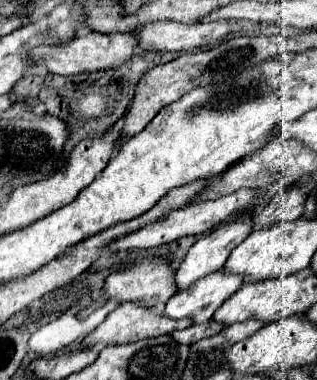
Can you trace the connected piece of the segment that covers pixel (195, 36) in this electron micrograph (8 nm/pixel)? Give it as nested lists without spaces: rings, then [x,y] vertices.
[[[221,20],[221,22],[193,22],[193,24],[179,24],[179,22],[159,22],[159,24],[143,24],[133,36],[137,36],[139,48],[147,52],[157,50],[195,50],[199,46],[207,46],[217,38],[227,36],[229,32],[241,32],[241,22]]]

